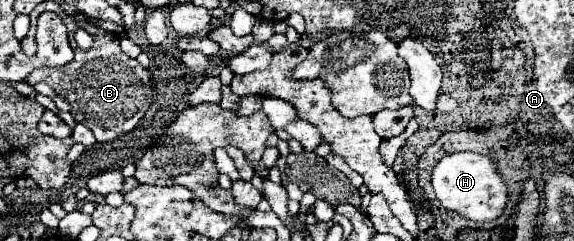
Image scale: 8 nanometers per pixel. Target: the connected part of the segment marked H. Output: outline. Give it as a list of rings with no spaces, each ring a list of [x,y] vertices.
[[[458,152],[458,154],[444,156],[434,166],[432,188],[436,192],[436,198],[440,200],[440,204],[446,210],[454,210],[454,212],[458,212],[470,220],[478,220],[478,222],[498,218],[508,200],[506,184],[496,174],[496,168],[490,162],[490,158],[474,154],[474,152]]]

